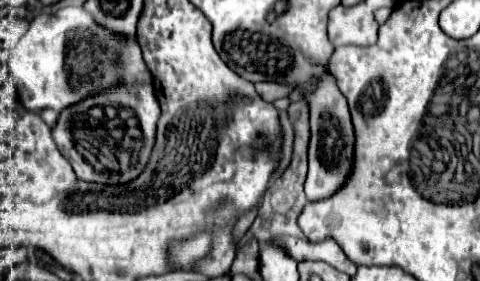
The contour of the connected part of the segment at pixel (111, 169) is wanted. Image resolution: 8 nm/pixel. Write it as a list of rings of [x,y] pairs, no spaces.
[[[150,82],[148,86],[136,86],[136,90],[114,84],[60,112],[58,122],[52,128],[52,138],[80,180],[126,184],[148,164],[158,116],[160,106]]]

